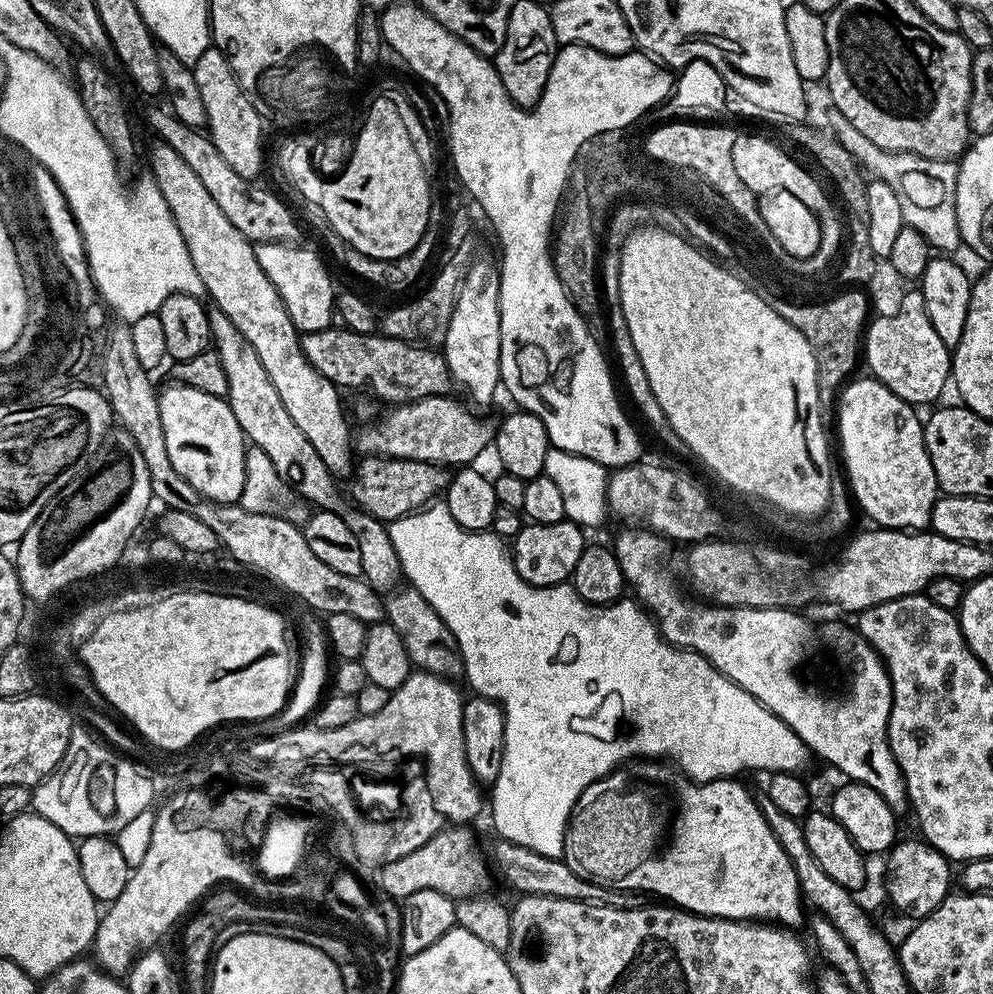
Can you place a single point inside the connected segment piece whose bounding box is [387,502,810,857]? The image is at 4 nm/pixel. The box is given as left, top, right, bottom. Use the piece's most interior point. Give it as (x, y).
(583, 687)

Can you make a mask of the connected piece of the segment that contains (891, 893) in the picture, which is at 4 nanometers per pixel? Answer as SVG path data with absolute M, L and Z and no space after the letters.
M904 840L892 845L887 853L888 859L888 896L896 908L901 908L911 918L929 916L943 900L950 895L954 884L954 872L951 872L950 861L936 848L927 842Z

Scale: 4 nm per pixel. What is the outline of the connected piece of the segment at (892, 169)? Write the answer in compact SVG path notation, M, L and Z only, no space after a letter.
M835 110L829 111L828 124L831 135L842 146L846 146L846 150L850 150L850 154L856 159L856 163L863 166L877 180L885 180L890 186L890 190L894 190L894 195L898 198L898 206L902 206L902 218L907 227L918 230L918 234L922 234L922 238L926 238L926 242L933 249L941 248L941 253L952 254L956 247L961 247L962 241L960 231L958 230L958 218L956 217L956 169L957 165L950 160L924 160L918 154L906 154L905 152L887 152L878 146L874 146L874 142L870 142L870 138L866 138L866 134L858 134L858 130L854 130L854 126L850 126L850 122L846 122L846 118L842 113Z

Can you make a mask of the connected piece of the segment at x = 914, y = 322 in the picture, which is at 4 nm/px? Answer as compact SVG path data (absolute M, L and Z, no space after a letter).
M919 290L905 291L902 306L898 306L894 314L876 316L867 325L862 340L862 356L865 361L868 359L868 368L872 371L869 373L875 379L913 406L934 403L943 394L944 387L949 387L952 352L942 338L938 338Z

